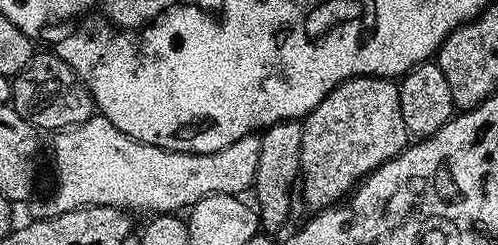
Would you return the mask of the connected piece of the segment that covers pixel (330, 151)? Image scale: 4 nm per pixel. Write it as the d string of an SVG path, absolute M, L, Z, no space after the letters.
M350 77L340 83L332 93L325 95L325 99L321 99L321 103L317 103L315 110L307 114L303 121L299 164L313 173L305 193L312 210L322 211L346 198L368 173L403 152L408 144L409 134L405 119L401 119L399 86L392 78Z

